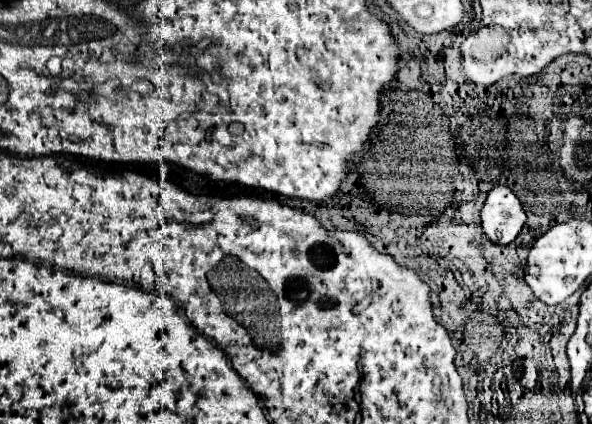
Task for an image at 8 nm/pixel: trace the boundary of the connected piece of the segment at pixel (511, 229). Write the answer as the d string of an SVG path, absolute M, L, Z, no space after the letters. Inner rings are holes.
M496 185L490 189L480 213L484 233L496 243L510 243L522 231L526 213L520 199L508 185Z

